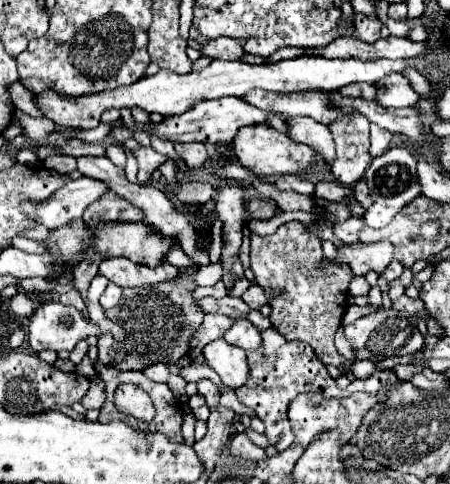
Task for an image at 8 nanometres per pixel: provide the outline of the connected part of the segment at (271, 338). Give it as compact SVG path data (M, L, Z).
M265 329L261 331L261 347L247 351L247 359L249 359L249 369L251 369L251 377L249 383L245 383L245 387L239 387L235 393L239 397L241 403L249 405L251 409L257 411L257 417L265 423L265 435L269 439L269 443L277 449L283 451L293 443L293 431L287 417L287 407L289 401L303 393L303 391L315 391L321 393L326 399L339 399L339 397L347 397L355 391L367 391L371 395L379 393L381 389L391 389L397 385L397 375L391 369L383 369L383 371L375 371L371 377L367 379L355 379L347 389L339 389L335 379L327 373L325 365L317 359L317 355L313 353L313 349L307 343L301 341L287 341L283 335L279 335L275 329Z

